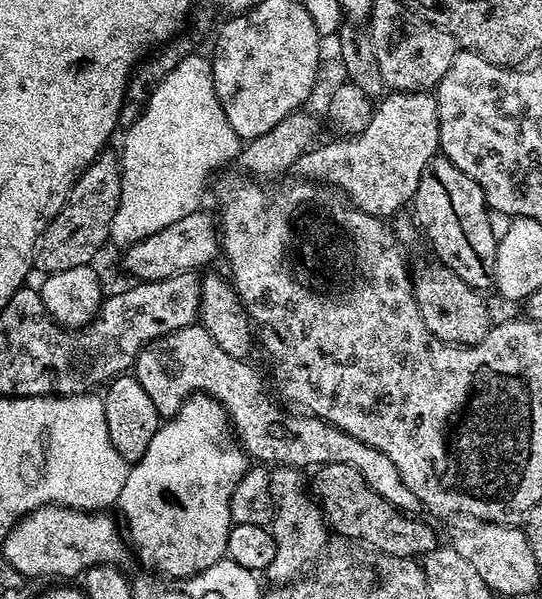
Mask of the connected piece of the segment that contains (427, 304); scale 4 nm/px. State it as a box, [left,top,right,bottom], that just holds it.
[412,260,491,346]

